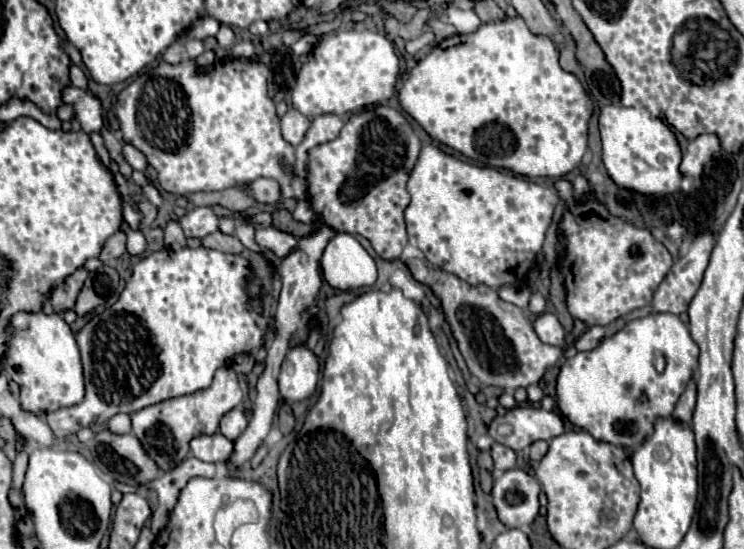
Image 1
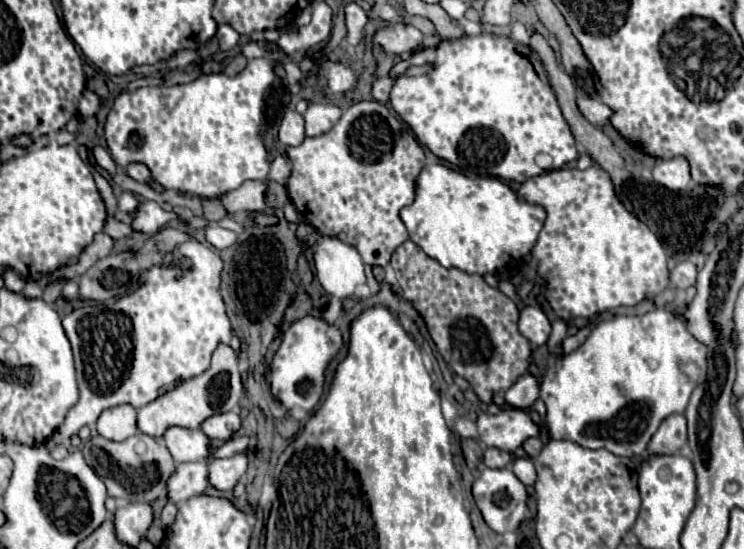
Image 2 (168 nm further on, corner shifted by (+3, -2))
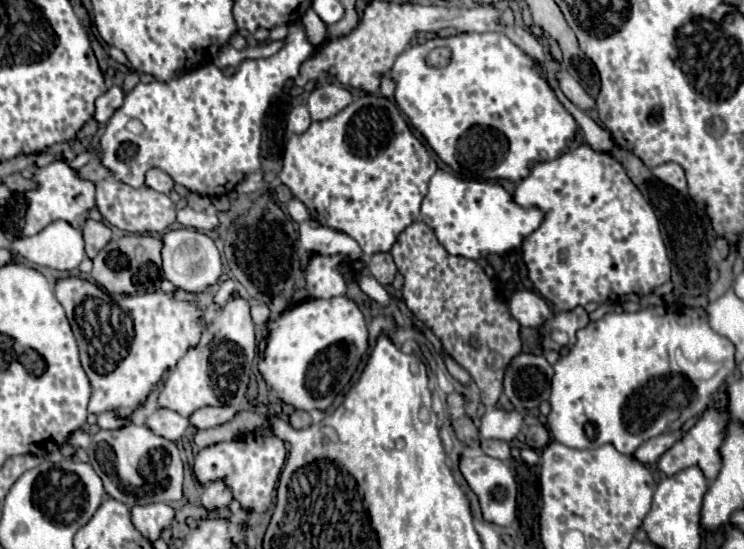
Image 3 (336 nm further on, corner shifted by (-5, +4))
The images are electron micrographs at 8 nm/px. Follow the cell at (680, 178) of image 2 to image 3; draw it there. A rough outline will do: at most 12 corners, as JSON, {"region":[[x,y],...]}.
{"region":[[676,162],[656,166],[654,176],[686,190],[684,168]]}

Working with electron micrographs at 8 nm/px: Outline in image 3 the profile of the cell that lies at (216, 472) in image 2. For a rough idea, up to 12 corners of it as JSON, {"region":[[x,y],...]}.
{"region":[[222,480],[204,488],[206,508],[224,508],[232,502],[232,492]]}

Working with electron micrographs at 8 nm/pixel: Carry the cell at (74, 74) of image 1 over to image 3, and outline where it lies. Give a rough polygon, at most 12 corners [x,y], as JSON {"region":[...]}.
{"region":[[110,86],[96,100],[94,118],[104,124],[124,102],[122,86]]}

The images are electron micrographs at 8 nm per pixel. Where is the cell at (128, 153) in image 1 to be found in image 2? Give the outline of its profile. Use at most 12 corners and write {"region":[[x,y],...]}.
{"region":[[130,164],[126,168],[130,178],[150,184],[150,170],[144,164]]}

